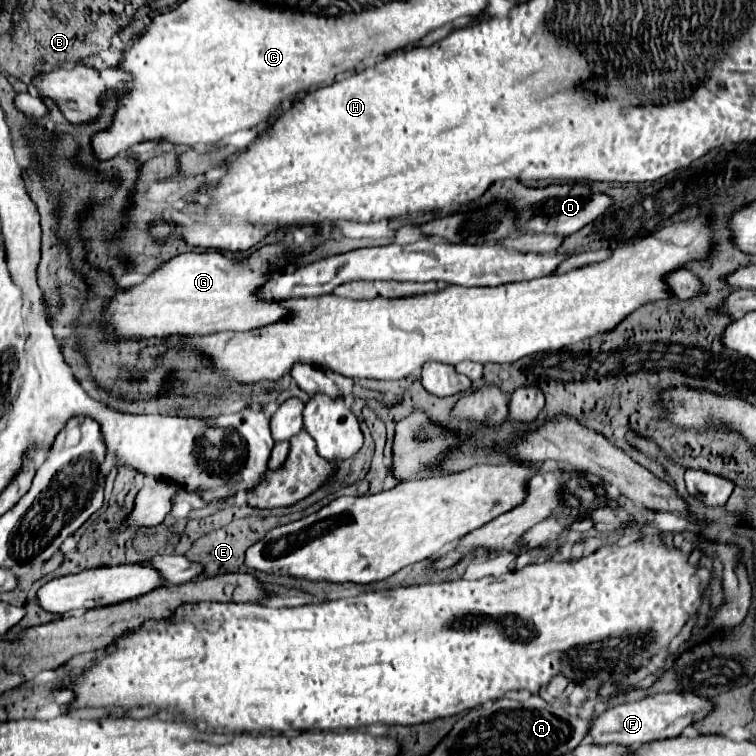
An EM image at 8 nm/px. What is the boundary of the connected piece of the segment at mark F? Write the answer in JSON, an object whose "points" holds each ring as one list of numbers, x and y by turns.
{"points":[[656,693,640,701,620,703,616,707,606,709,602,715,598,715,592,721,590,737,594,743,600,743,600,745,618,743,618,745,636,747,650,741,678,737,688,725,704,719,712,709,714,709,714,703,708,697,700,697,694,693]]}

